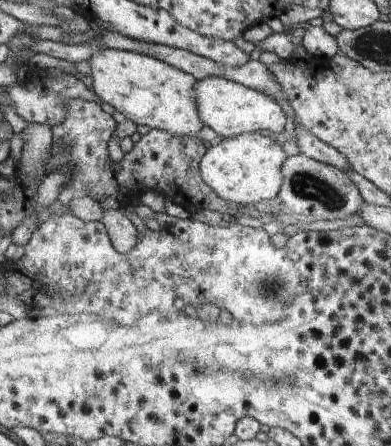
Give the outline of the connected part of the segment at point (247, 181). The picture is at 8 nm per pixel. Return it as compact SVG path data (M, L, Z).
M246 132L211 146L201 159L201 174L220 198L234 203L236 208L257 207L278 197L285 179L283 166L288 159L284 147L272 135Z

